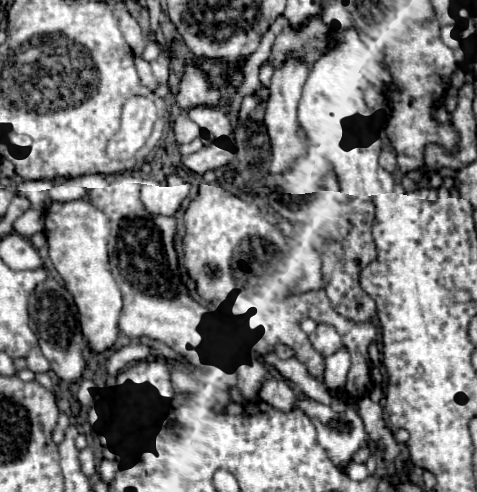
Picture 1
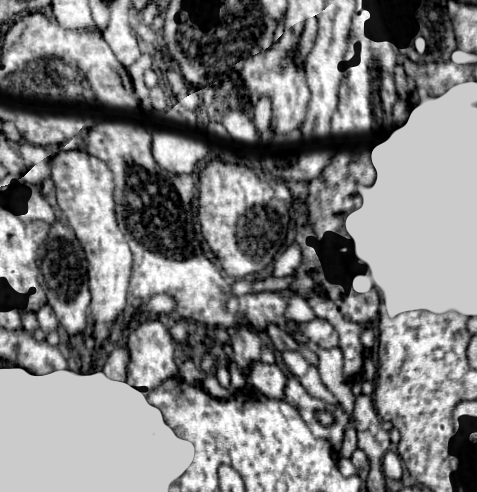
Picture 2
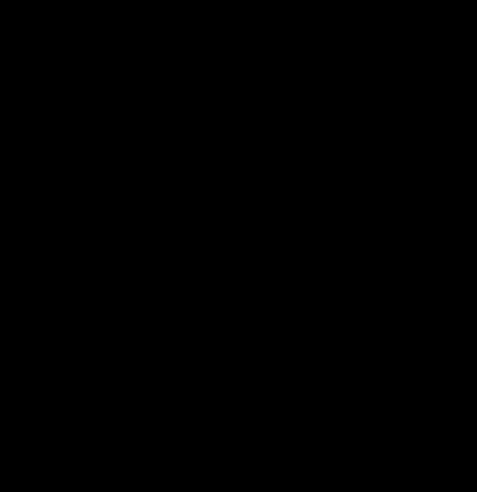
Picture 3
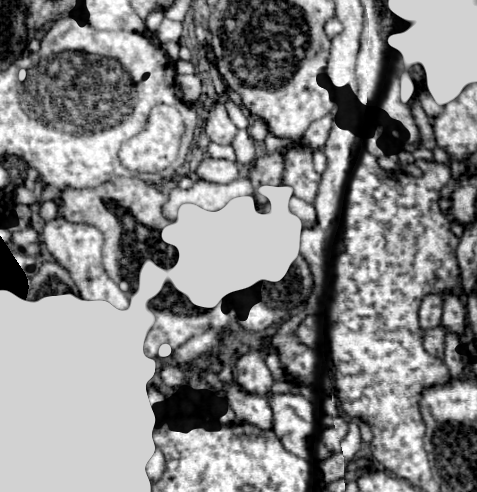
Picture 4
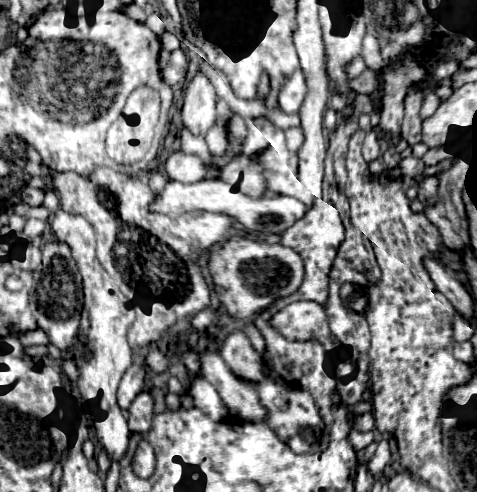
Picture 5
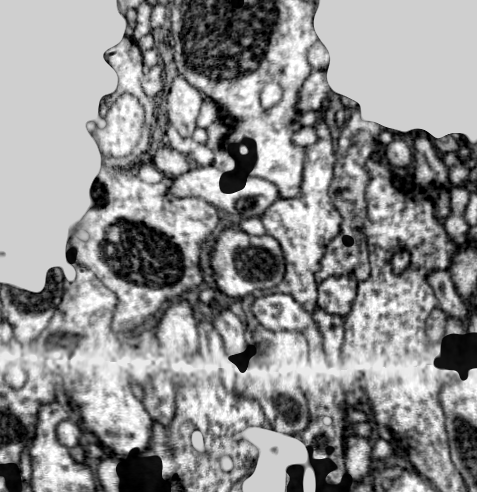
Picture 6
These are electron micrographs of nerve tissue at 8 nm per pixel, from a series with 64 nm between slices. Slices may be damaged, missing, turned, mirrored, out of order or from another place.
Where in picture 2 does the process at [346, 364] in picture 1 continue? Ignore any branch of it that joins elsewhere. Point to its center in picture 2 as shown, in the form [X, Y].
[330, 363]

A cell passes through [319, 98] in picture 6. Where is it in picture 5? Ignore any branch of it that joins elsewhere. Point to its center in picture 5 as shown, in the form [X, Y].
[289, 100]

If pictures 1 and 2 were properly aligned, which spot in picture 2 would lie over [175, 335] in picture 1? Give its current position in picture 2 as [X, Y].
[176, 290]

